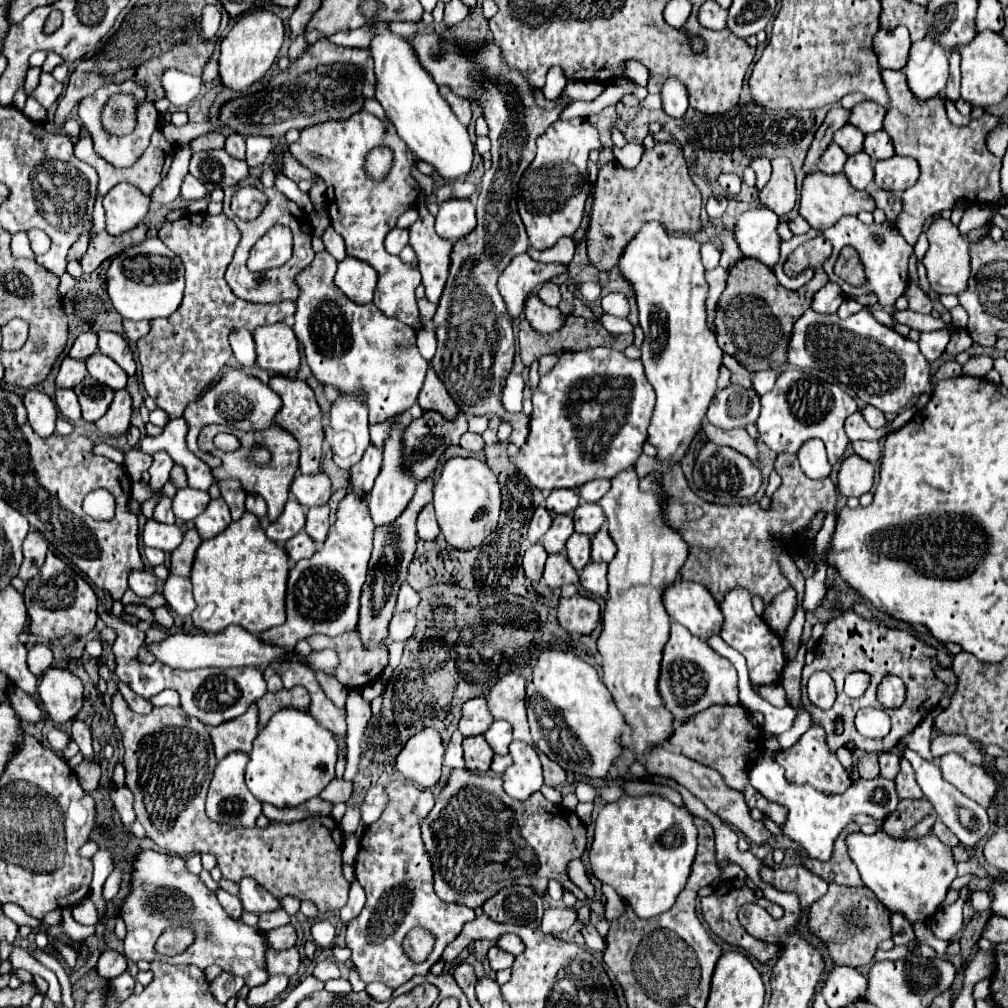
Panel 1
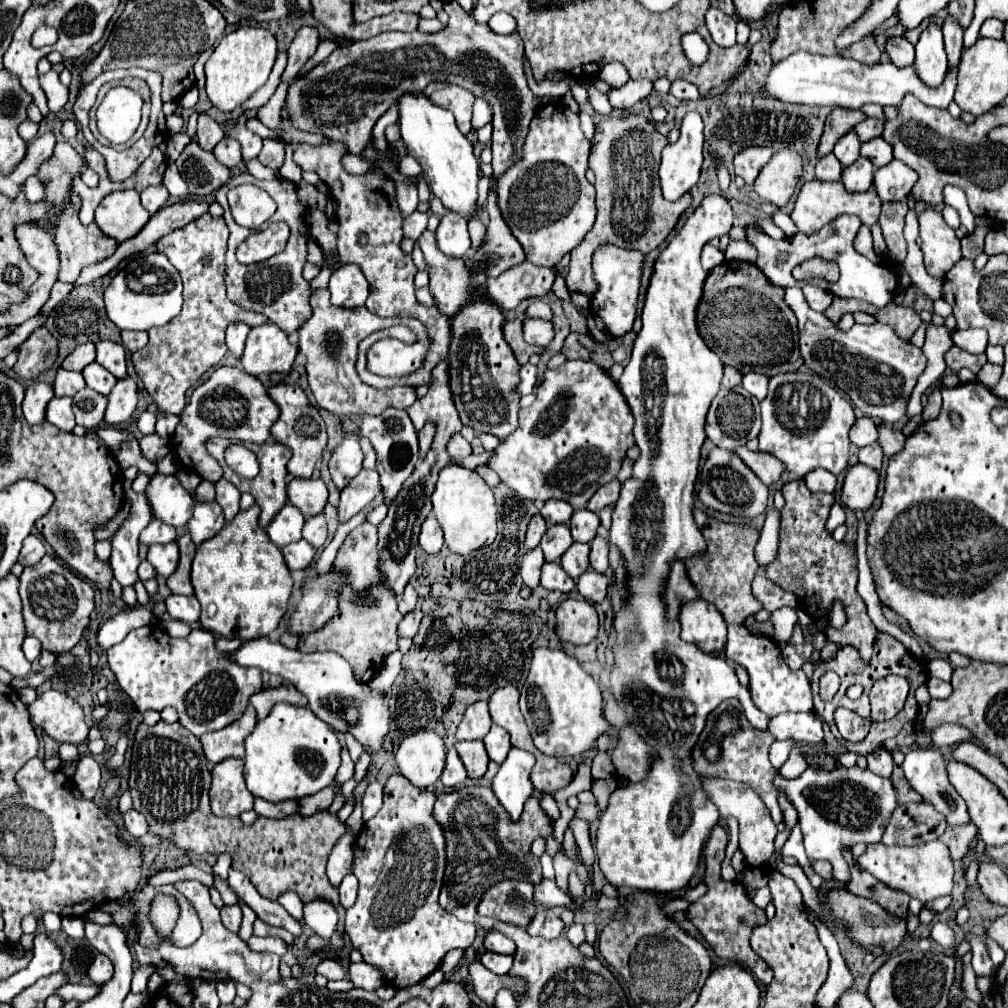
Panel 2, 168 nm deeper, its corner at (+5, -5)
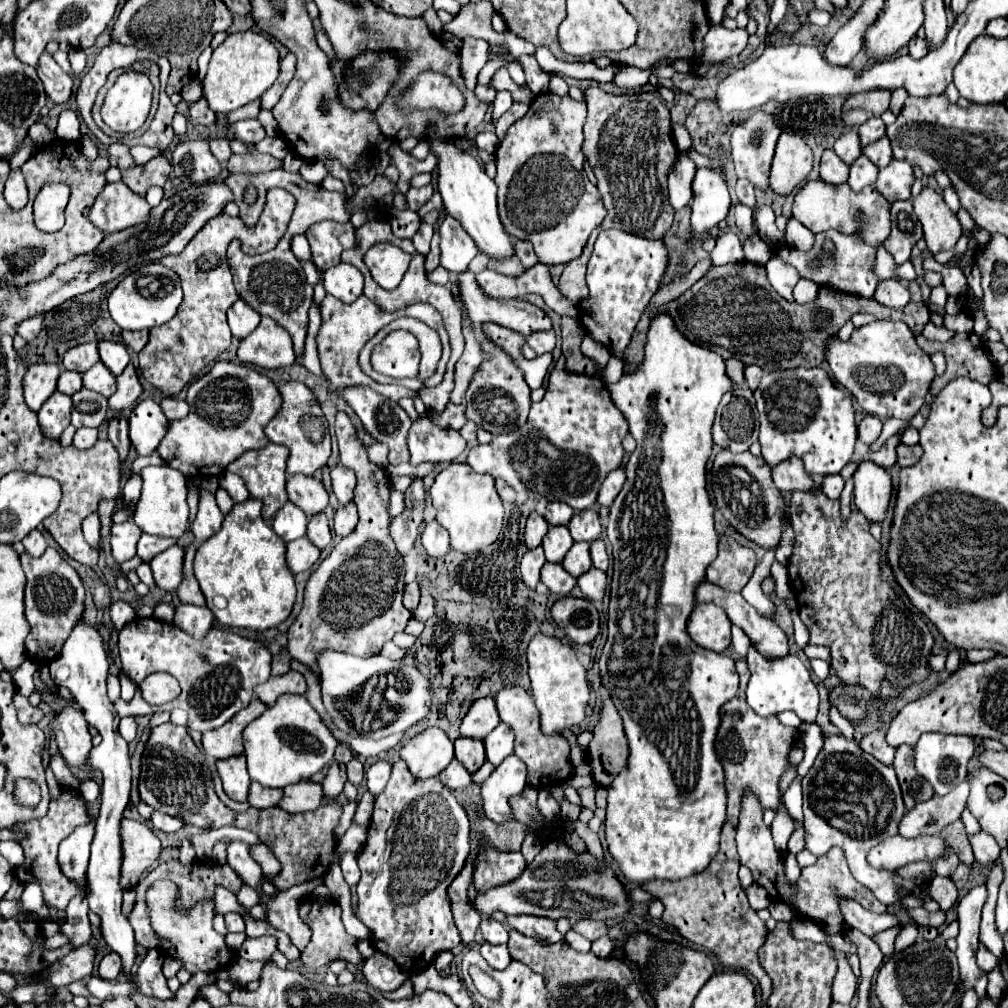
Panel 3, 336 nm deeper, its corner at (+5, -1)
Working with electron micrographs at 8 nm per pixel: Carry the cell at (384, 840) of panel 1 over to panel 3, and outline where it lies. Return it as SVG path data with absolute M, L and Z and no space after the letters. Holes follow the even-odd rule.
M397 760L393 764L391 778L385 790L375 798L375 810L369 824L367 842L357 854L361 880L357 884L355 916L371 930L373 948L393 958L399 964L399 968L409 974L423 970L425 966L433 964L437 954L445 950L451 952L463 942L453 922L447 888L453 882L453 878L459 874L459 868L463 868L463 860L467 858L467 832L469 832L467 814L463 806L455 800L451 790L441 784L441 780L437 778L415 780L403 760Z

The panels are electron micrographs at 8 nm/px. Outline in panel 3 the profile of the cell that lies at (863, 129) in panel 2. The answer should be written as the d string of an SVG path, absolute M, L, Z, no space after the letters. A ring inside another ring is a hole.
M871 118L871 120L867 120L865 124L859 126L859 138L861 138L863 146L871 144L871 142L883 138L883 136L885 136L885 124L883 124L881 118Z

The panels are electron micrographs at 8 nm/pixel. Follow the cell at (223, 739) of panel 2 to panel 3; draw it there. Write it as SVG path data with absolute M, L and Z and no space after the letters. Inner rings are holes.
M253 698L251 704L239 712L239 716L233 716L223 728L217 728L215 732L203 734L203 752L215 760L219 758L231 758L237 754L243 754L243 740L241 734L247 724L251 724L261 712L265 712L265 704L261 704L259 698Z

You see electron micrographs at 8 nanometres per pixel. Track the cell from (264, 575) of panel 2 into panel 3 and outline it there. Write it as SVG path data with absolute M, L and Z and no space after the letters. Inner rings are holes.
M249 498L225 516L221 530L197 548L195 578L215 620L231 630L269 630L291 614L295 580L285 562L285 542L261 518L261 500Z

